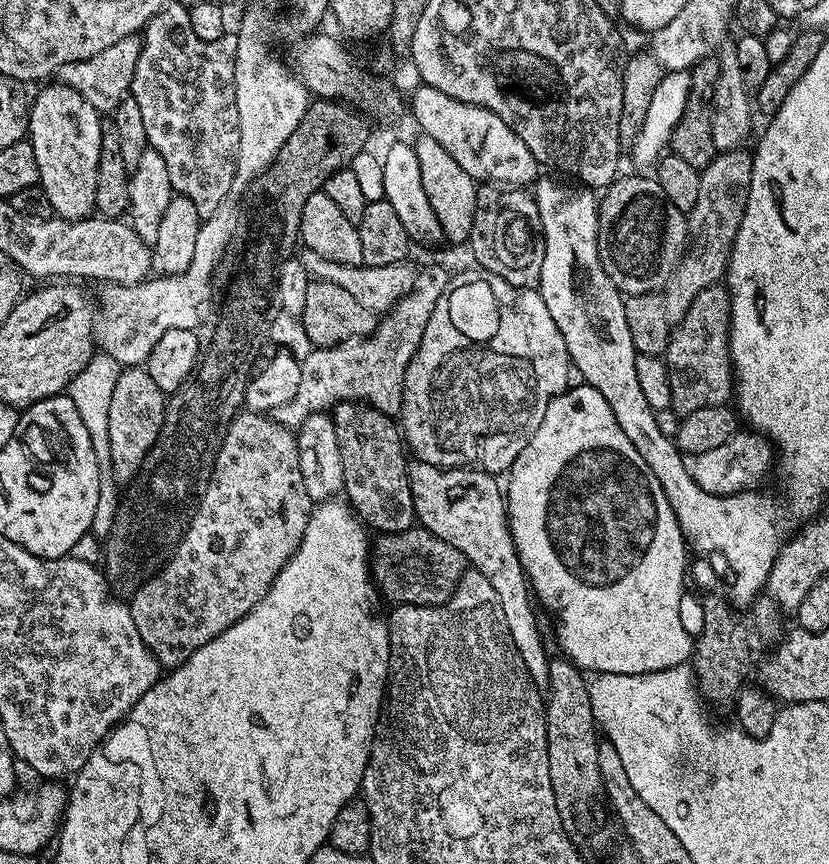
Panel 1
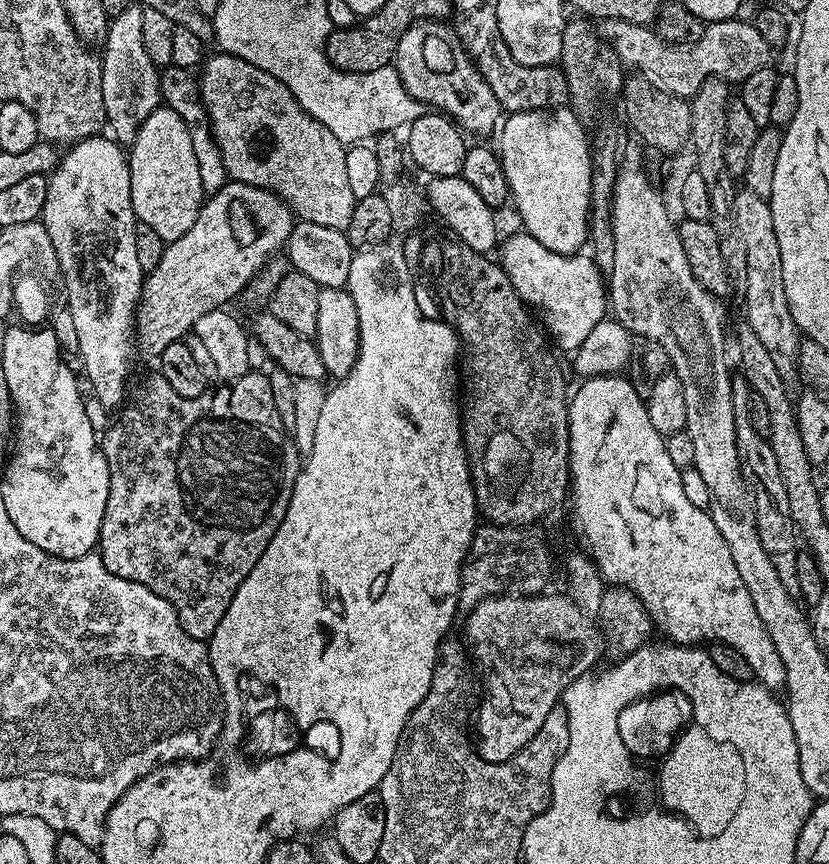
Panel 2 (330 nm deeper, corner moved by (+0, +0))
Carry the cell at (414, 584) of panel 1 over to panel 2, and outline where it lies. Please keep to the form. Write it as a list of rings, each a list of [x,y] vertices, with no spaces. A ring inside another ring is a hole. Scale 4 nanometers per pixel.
[[[536,526],[477,527],[460,571],[460,608],[471,610],[491,596],[541,595],[552,576],[552,548],[540,530]]]

